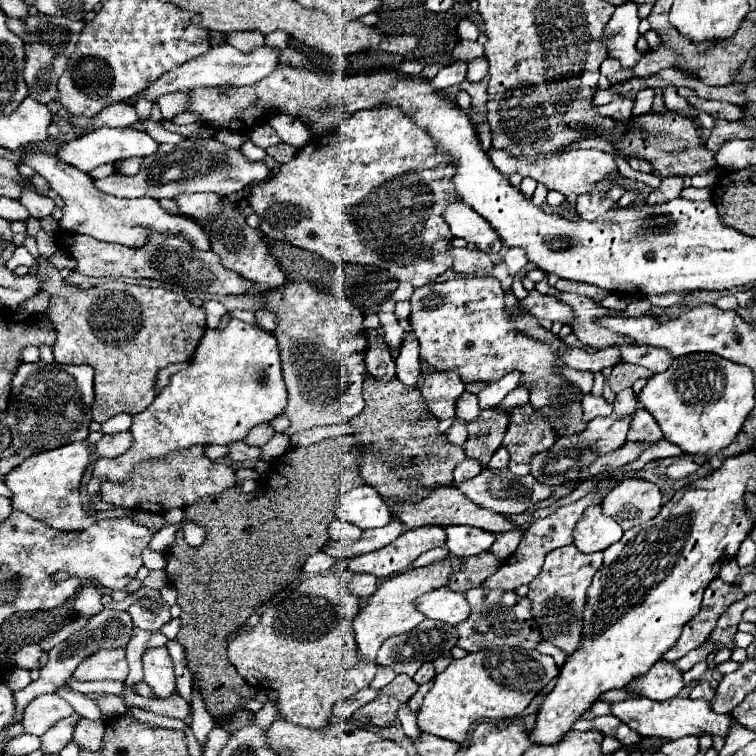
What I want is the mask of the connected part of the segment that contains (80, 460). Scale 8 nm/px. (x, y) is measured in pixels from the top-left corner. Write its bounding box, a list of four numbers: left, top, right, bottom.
[4,442,136,530]

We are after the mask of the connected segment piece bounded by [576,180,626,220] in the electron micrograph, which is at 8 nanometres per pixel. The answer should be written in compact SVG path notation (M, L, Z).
M604 180L604 184L596 184L596 192L578 196L576 210L582 220L596 220L606 210L614 208L624 192L626 188L620 188L620 184L612 184L612 180Z

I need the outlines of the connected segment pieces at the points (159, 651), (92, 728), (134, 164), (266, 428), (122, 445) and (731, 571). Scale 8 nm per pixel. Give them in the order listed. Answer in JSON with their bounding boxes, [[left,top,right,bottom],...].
[[142,648,176,696],[74,718,104,750],[116,158,142,176],[244,424,274,446],[94,432,132,458],[718,558,740,584]]

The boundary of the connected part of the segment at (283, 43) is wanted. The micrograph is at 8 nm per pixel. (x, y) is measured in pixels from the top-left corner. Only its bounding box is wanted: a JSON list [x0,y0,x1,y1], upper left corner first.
[265,32,288,50]

